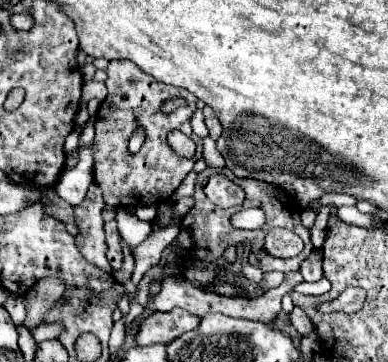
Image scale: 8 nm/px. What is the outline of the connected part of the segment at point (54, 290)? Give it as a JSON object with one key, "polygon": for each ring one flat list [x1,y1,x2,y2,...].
{"polygon":[[44,278,40,280,38,286,32,288,32,292,26,292,24,294,24,304,26,304,24,326,28,330,34,330,36,326,40,326,44,322,46,312,50,312,54,302,62,298,64,290,66,290,66,284,62,284,62,280]]}

